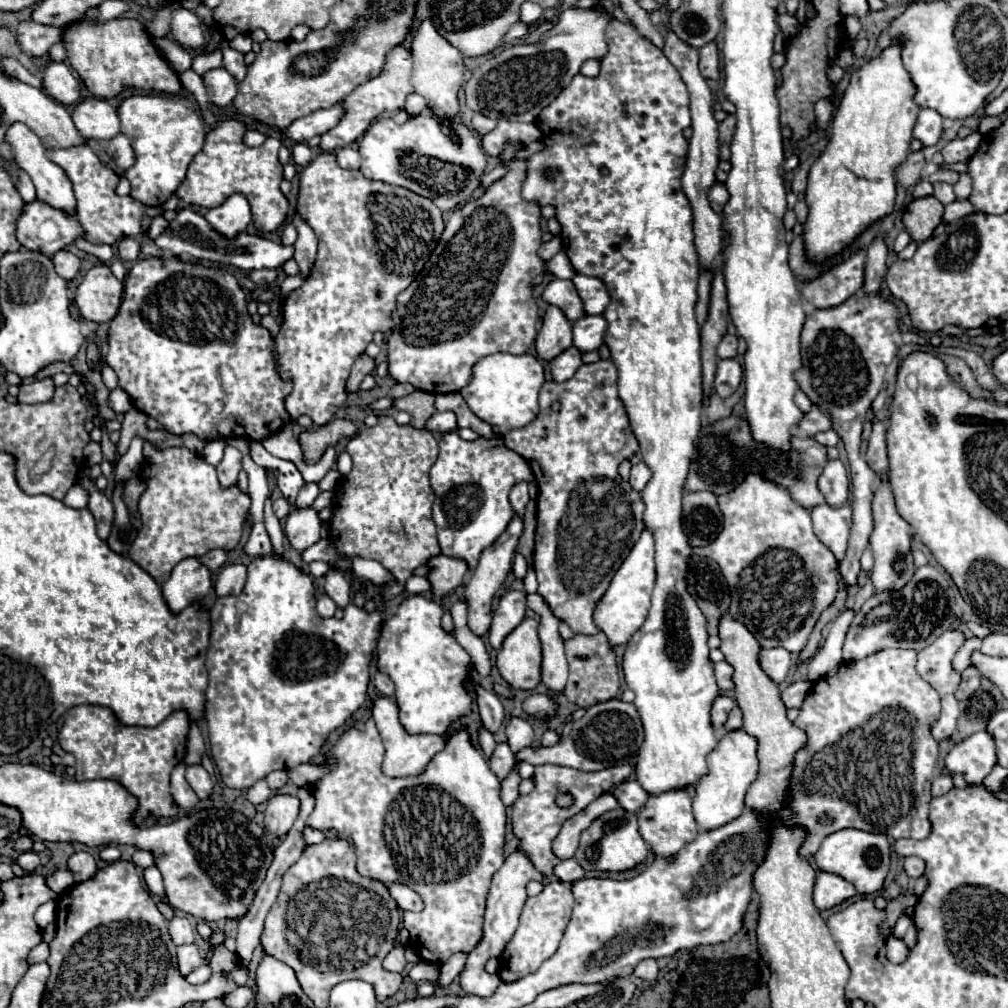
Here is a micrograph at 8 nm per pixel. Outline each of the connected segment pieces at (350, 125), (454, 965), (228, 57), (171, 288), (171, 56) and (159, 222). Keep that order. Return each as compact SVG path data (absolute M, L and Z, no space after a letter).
M397 46L395 50L391 50L391 54L387 56L383 74L379 74L379 78L375 78L375 80L365 82L363 86L357 86L357 88L343 100L343 104L345 104L345 116L343 116L343 120L341 120L333 130L329 130L327 134L321 136L319 148L325 150L325 152L331 152L331 150L335 150L335 148L349 146L349 144L355 142L361 134L365 134L365 130L369 128L369 124L371 124L381 112L395 112L395 110L401 110L403 104L405 104L407 94L413 92L413 86L411 86L411 64L413 64L413 60L411 60L409 50L405 50L403 46Z
M455 954L455 958L451 958L451 962L441 966L441 976L439 976L439 984L451 984L457 976L459 970L463 968L463 962L467 960L467 954Z
M225 48L223 50L223 68L233 74L239 82L245 78L247 74L247 66L243 64L243 54L233 50L233 48Z
M145 258L137 260L133 266L133 272L127 274L125 280L125 292L123 302L119 308L119 314L111 320L111 334L109 334L109 352L105 356L105 362L117 372L119 386L133 398L133 404L143 410L147 416L155 418L163 428L167 428L173 434L187 434L193 432L203 440L215 440L215 438L229 438L229 436L241 436L247 440L265 440L267 436L281 430L287 422L291 422L291 416L287 414L283 406L283 398L291 392L291 384L281 380L275 370L275 354L273 354L273 338L263 326L255 326L251 322L251 316L247 312L245 294L239 288L237 280L227 272L219 268L205 268L199 264L189 264L179 258Z
M153 38L155 46L165 54L167 62L173 66L175 72L185 72L191 68L191 60L193 60L193 54L183 48L179 42L175 40L169 40L169 38Z
M163 214L155 216L155 218L153 218L153 224L151 224L151 228L149 228L149 238L157 238L163 230L167 230L167 226L169 226L169 222L163 218Z

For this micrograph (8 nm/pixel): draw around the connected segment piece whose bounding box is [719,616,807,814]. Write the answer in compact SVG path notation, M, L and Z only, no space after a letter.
M729 616L721 618L719 624L719 638L721 638L721 652L725 654L725 660L735 668L733 682L737 692L737 704L743 710L743 730L757 738L757 760L759 760L759 774L757 780L749 786L745 804L749 808L761 810L765 814L777 812L785 800L787 800L787 782L791 776L791 758L799 748L805 746L807 734L793 726L793 722L787 720L787 710L781 702L781 690L767 674L763 674L757 654L761 650L759 642L755 642L755 636L745 628L739 626L739 622L733 622Z

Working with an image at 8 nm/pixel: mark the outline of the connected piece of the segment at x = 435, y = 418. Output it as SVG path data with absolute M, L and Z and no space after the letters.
M435 412L435 414L427 420L425 428L427 428L429 432L451 432L451 430L457 428L455 414L453 414L453 412Z

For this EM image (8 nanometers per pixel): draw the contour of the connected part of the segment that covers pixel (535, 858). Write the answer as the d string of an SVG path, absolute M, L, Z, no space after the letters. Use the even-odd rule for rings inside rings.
M630 764L605 768L605 770L599 770L599 772L581 772L581 770L575 770L575 768L565 768L565 766L537 766L535 768L537 786L531 794L521 796L511 806L511 822L513 822L515 836L521 840L521 850L527 850L527 856L531 858L531 862L535 862L535 868L539 872L551 874L553 868L559 864L559 858L555 858L551 854L551 844L553 844L555 836L559 834L563 822L569 820L573 814L585 810L591 802L604 792L627 780L632 772L633 768ZM559 792L573 794L575 804L571 808L559 808L555 804L555 796Z

